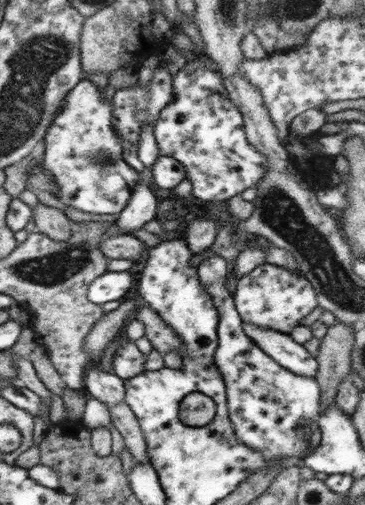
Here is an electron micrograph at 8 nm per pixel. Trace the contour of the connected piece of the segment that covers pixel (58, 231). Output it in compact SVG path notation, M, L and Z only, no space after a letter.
M38 203L32 209L36 230L47 237L55 239L55 241L67 241L71 237L72 224L71 221L62 210Z

